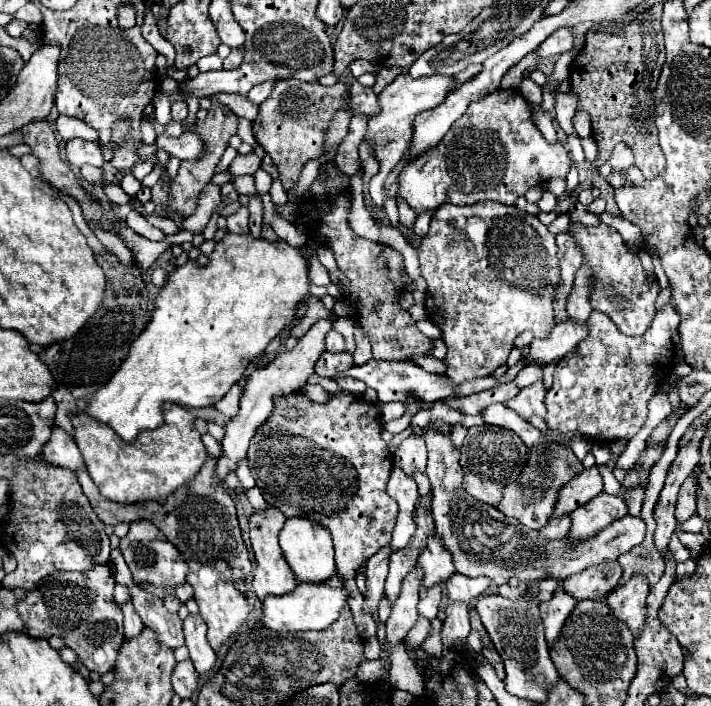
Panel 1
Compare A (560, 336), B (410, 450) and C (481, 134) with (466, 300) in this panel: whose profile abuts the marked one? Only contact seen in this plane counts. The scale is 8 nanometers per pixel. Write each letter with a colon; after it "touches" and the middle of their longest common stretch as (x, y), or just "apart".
A: touches (547, 335)
B: apart
C: touches (475, 203)

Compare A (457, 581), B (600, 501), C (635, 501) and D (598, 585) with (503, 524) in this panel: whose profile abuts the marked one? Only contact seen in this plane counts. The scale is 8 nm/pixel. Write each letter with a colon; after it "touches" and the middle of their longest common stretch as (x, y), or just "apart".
A: touches (474, 577)
B: touches (596, 532)
C: touches (633, 515)
D: touches (588, 568)

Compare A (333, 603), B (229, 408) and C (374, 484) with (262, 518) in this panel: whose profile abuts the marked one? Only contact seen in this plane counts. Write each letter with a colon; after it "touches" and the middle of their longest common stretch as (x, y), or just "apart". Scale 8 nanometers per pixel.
A: touches (280, 594)
B: apart
C: touches (278, 508)

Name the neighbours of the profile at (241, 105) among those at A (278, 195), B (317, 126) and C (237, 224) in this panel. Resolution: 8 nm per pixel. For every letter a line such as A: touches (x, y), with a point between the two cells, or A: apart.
A: apart
B: touches (257, 113)
C: apart

